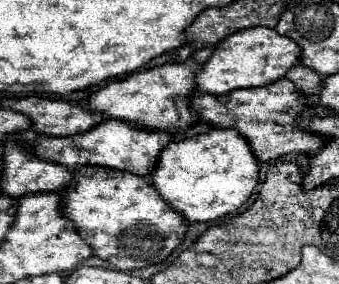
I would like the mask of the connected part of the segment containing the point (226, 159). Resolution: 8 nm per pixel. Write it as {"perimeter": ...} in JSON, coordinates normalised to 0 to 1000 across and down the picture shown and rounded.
{"perimeter":[[[625,451],[619,465],[496,507],[442,634],[478,697],[555,782],[625,782],[732,711],[761,648],[761,563],[749,563],[749,535],[726,521],[702,465]]]}

